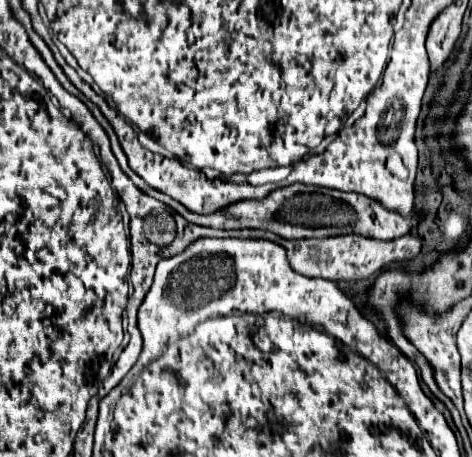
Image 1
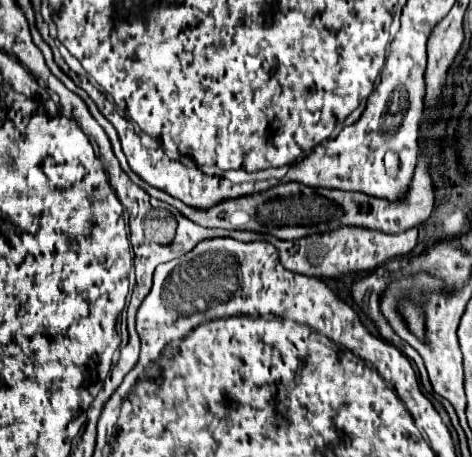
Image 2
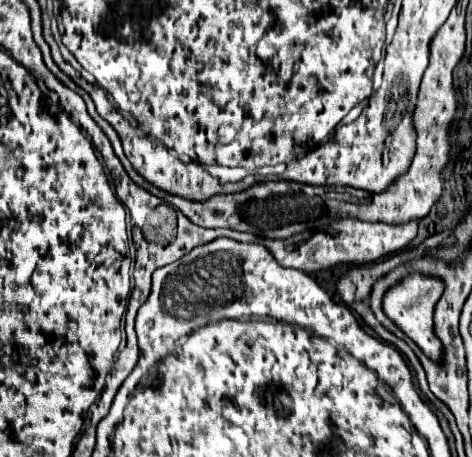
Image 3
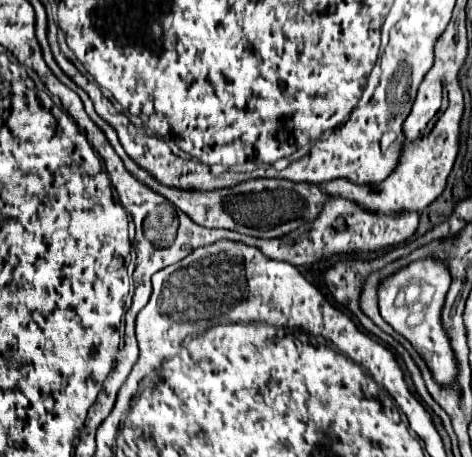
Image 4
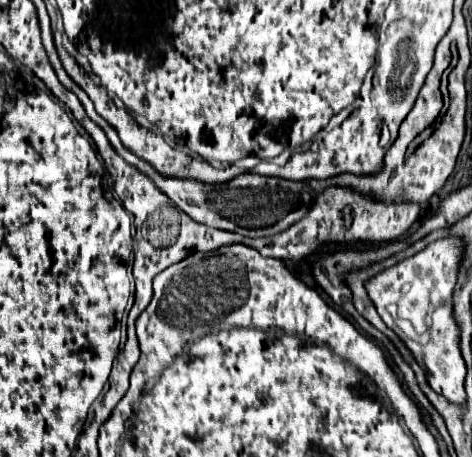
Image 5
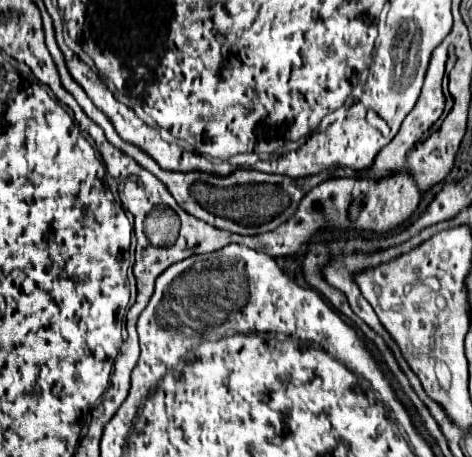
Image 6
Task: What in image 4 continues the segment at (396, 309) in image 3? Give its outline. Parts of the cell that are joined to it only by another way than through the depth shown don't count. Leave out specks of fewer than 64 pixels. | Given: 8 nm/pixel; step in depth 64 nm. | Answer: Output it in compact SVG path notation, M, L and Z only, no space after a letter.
M418 260L410 264L408 268L396 272L388 280L380 284L378 290L378 304L382 318L404 338L412 342L412 346L418 350L418 354L428 362L432 368L432 374L440 384L450 384L456 376L456 358L452 356L452 348L448 344L448 336L440 324L440 308L444 304L444 296L448 292L450 284L450 272L448 268L434 260Z

